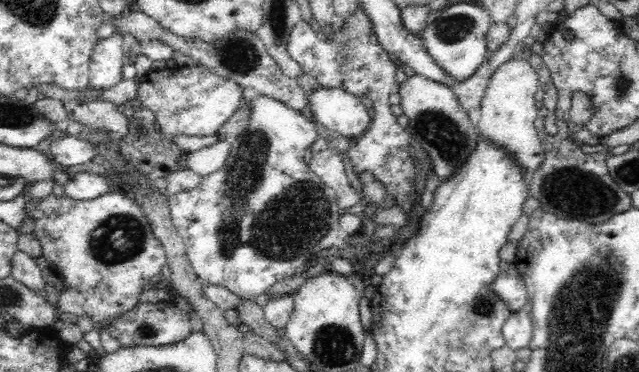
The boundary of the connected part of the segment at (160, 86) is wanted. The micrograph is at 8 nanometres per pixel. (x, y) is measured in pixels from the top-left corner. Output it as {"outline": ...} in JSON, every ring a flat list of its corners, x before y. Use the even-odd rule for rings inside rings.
{"outline":[[201,64,173,68,159,65,142,77,135,99,155,114,161,132,169,138,176,135,213,135,244,104,246,90,236,81,219,77]]}

